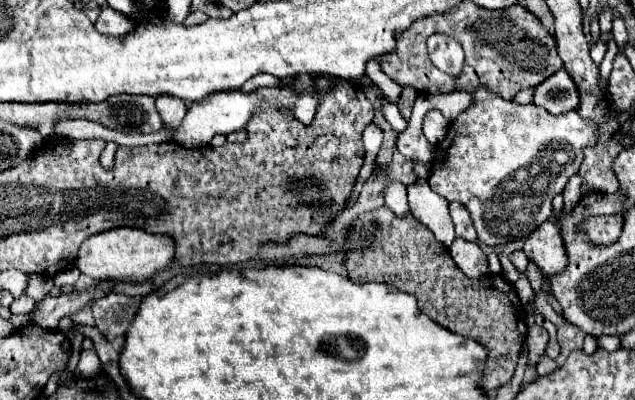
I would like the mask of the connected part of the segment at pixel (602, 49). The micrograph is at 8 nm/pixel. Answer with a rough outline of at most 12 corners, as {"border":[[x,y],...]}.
{"border":[[600,38],[590,44],[592,60],[596,64],[606,56],[608,46]]}

